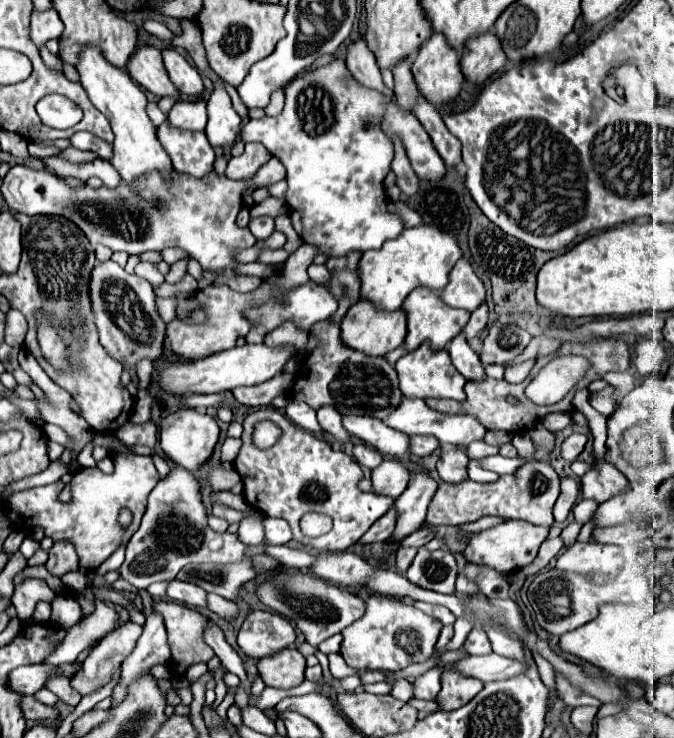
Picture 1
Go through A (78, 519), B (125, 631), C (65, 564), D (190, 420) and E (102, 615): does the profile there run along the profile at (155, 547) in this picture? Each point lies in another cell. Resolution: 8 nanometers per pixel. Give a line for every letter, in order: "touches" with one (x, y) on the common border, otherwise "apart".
A: touches (144, 511)
B: apart
C: apart
D: touches (184, 468)
E: apart

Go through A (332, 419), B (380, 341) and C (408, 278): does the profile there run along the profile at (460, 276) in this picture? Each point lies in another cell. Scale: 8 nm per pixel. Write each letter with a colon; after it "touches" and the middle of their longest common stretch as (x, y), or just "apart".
A: apart
B: apart
C: touches (449, 274)

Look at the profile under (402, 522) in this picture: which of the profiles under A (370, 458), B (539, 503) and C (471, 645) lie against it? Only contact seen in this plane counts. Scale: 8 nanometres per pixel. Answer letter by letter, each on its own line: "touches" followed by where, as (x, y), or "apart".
A: apart
B: touches (435, 492)
C: apart

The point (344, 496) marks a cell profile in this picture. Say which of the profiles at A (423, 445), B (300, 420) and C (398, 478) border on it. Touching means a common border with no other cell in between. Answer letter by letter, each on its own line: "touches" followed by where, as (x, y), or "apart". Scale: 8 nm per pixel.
A: apart
B: touches (299, 426)
C: touches (383, 495)

